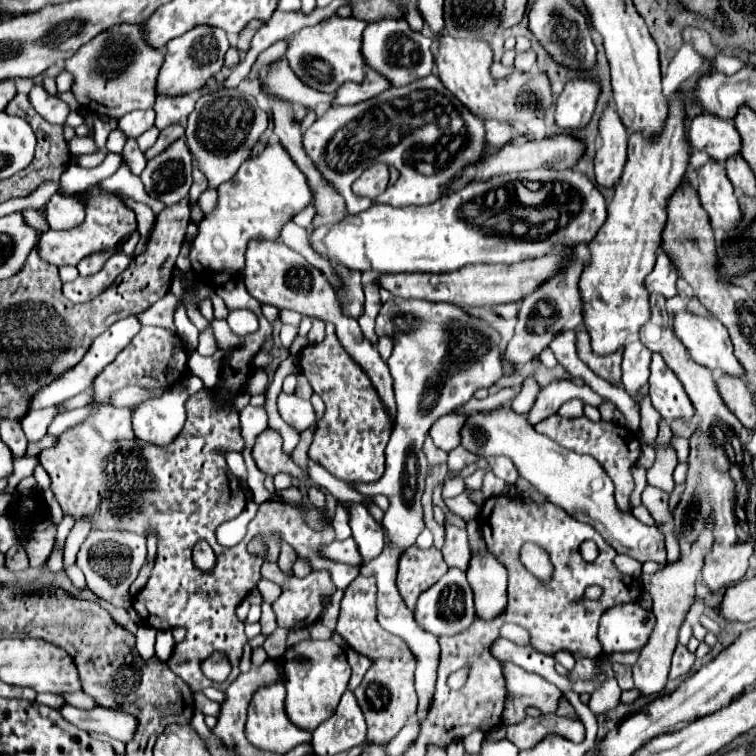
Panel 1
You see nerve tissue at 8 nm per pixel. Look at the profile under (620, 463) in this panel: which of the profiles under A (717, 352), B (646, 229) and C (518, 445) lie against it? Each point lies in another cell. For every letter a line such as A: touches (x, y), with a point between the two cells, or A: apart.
A: apart
B: apart
C: touches (592, 457)

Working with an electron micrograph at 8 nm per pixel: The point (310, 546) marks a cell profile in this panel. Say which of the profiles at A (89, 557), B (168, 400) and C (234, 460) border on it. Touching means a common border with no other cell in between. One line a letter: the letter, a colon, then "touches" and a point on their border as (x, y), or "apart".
A: touches (122, 529)
B: touches (174, 438)
C: touches (228, 466)

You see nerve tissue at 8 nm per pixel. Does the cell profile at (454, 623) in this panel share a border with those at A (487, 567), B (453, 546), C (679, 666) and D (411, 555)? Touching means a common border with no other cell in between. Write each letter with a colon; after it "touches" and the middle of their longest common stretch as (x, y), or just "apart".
A: touches (472, 594)
B: touches (458, 569)
C: apart
D: touches (429, 587)

